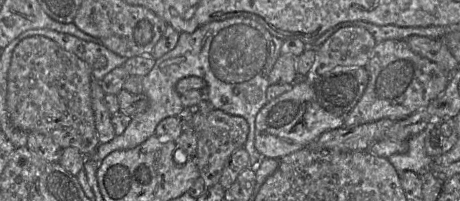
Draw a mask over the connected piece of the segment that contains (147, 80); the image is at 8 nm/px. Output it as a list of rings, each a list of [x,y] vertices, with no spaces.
[[[243,17],[212,21],[192,33],[180,33],[175,48],[156,59],[152,70],[142,77],[142,94],[149,102],[146,111],[133,116],[122,134],[116,135],[110,142],[100,143],[92,160],[100,163],[113,151],[133,149],[155,135],[161,120],[177,116],[185,108],[176,90],[177,82],[185,77],[197,76],[206,81],[205,97],[215,109],[241,116],[247,121],[249,132],[244,148],[249,154],[249,168],[256,171],[263,156],[255,147],[255,119],[268,102],[269,74],[281,55],[283,42],[262,24]]]

